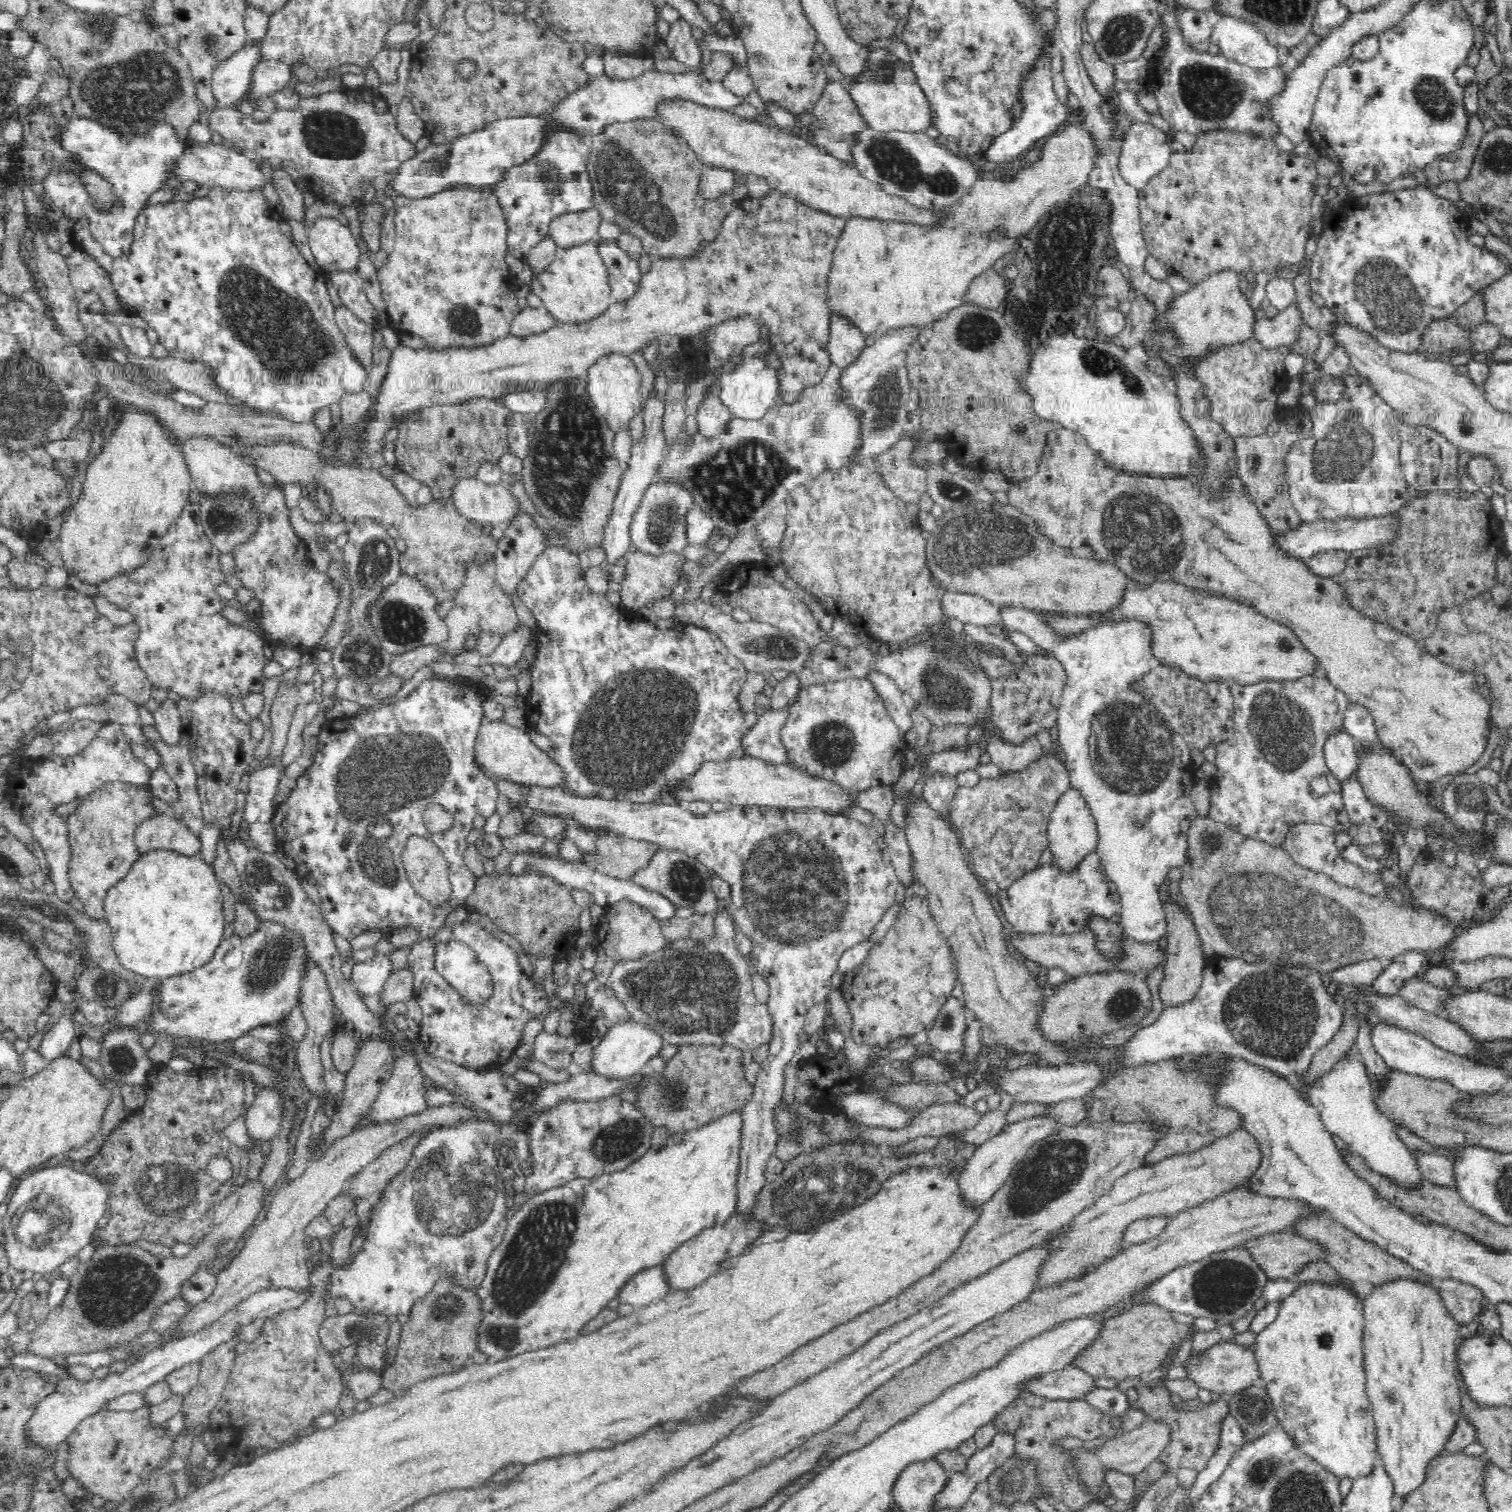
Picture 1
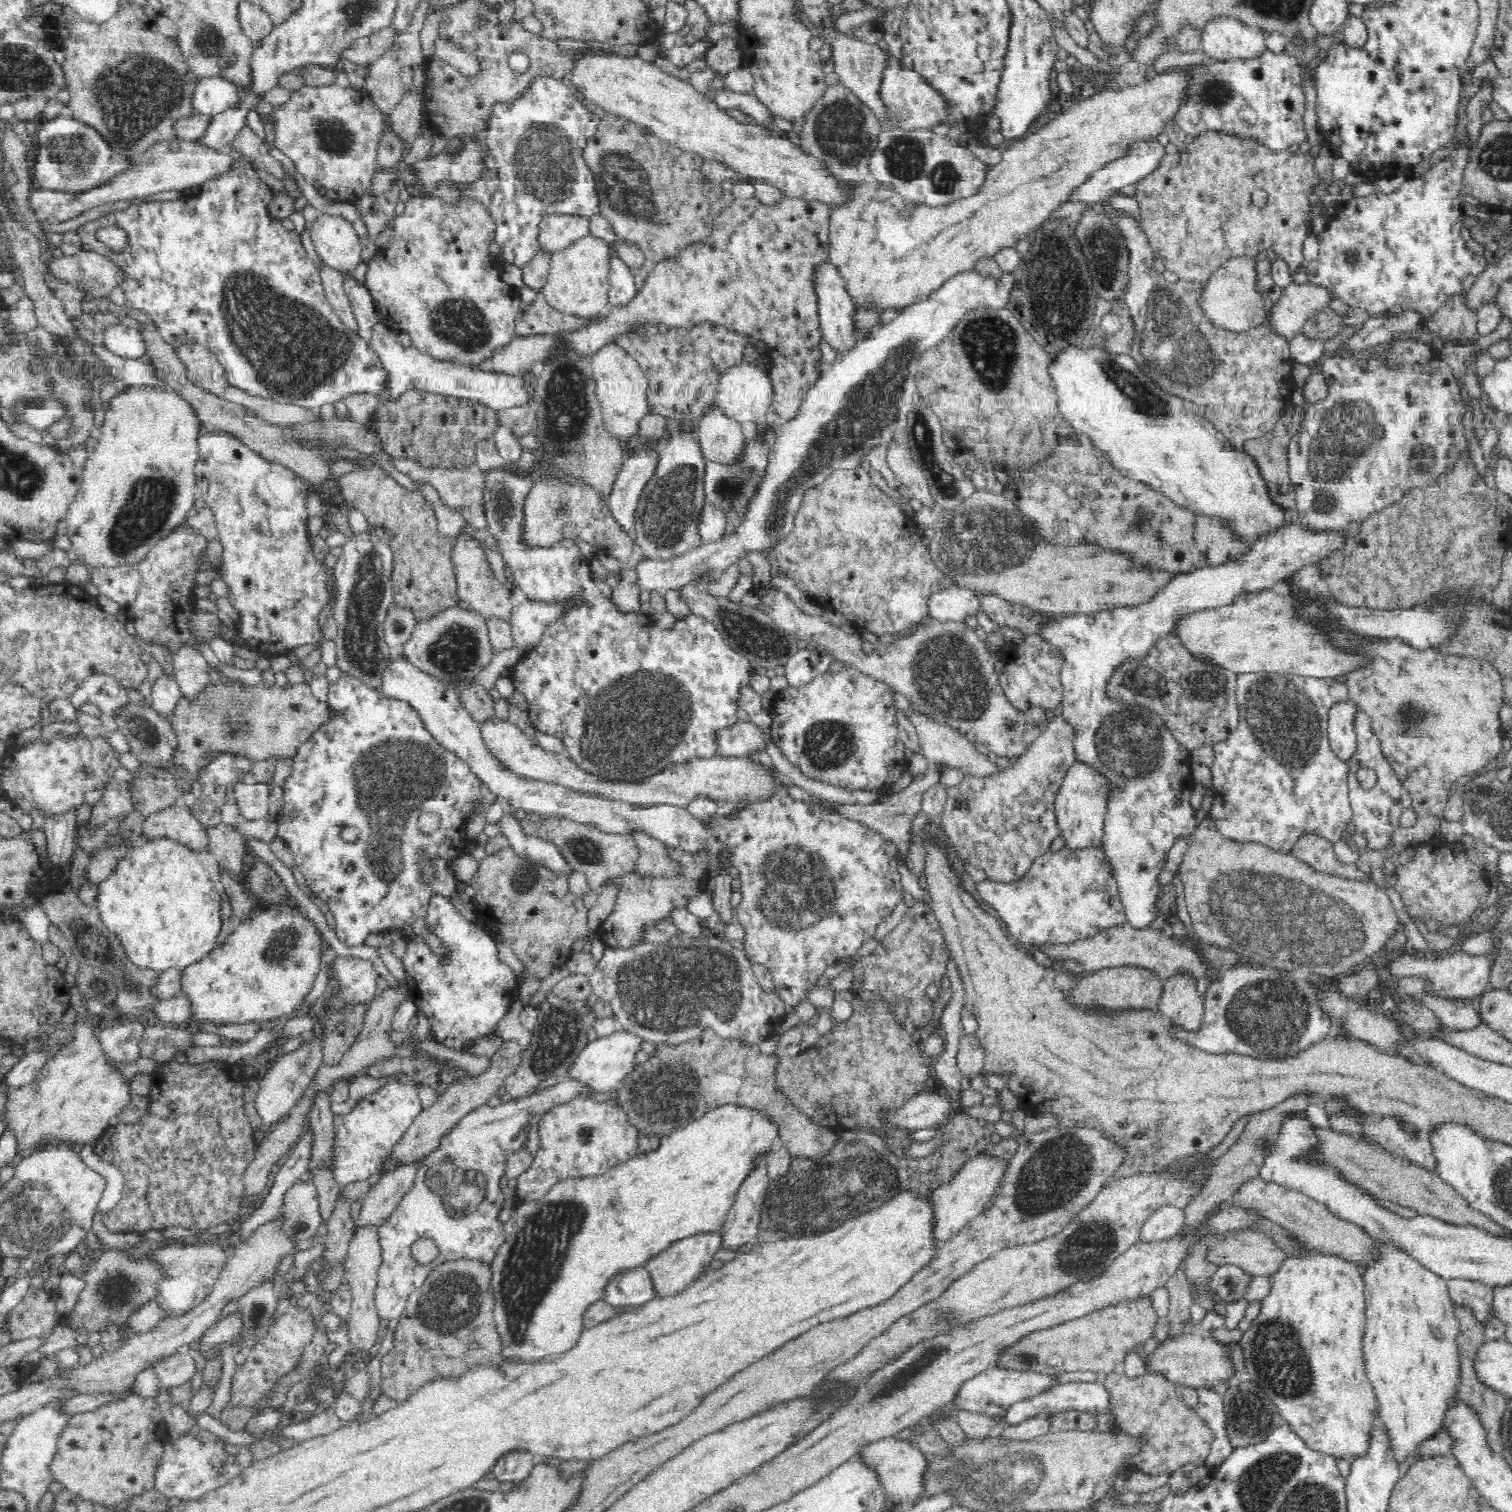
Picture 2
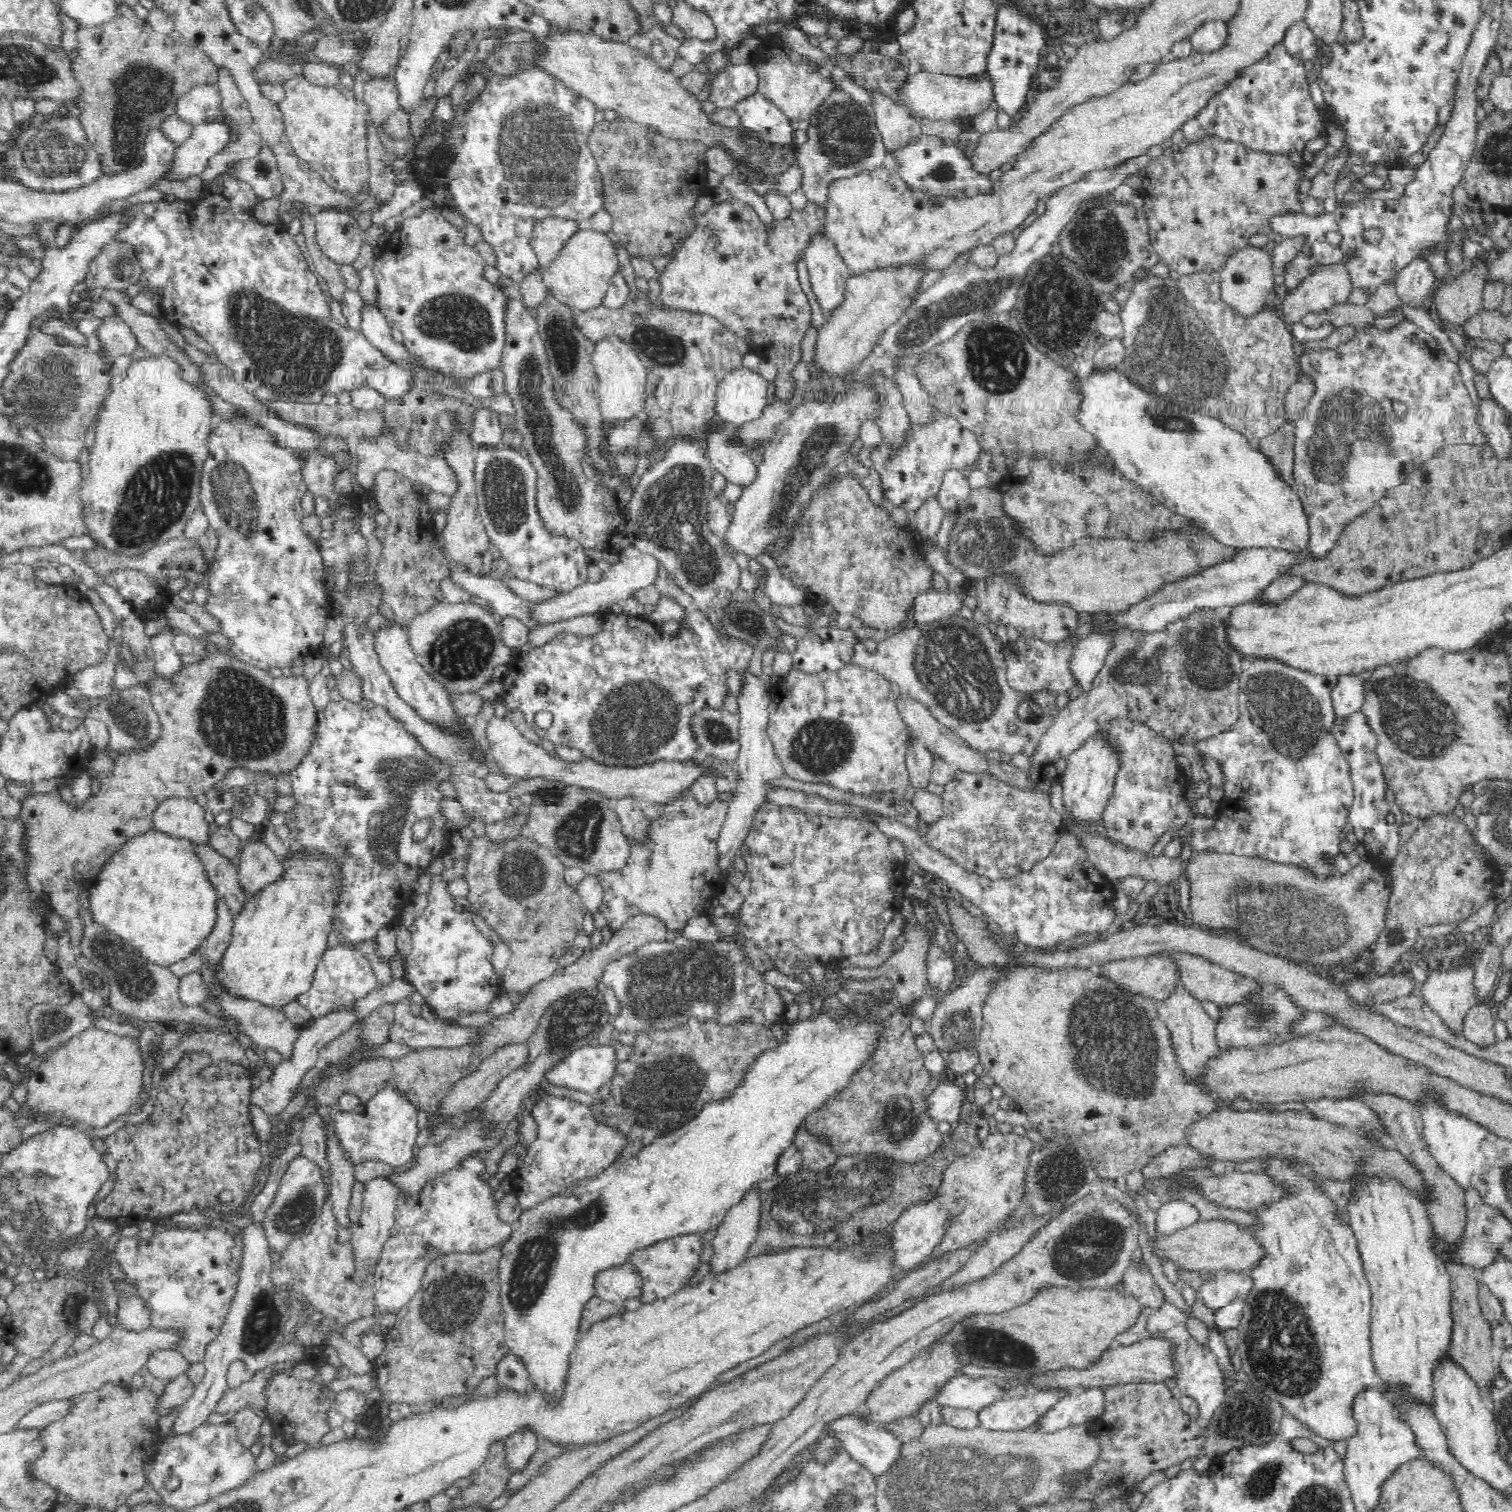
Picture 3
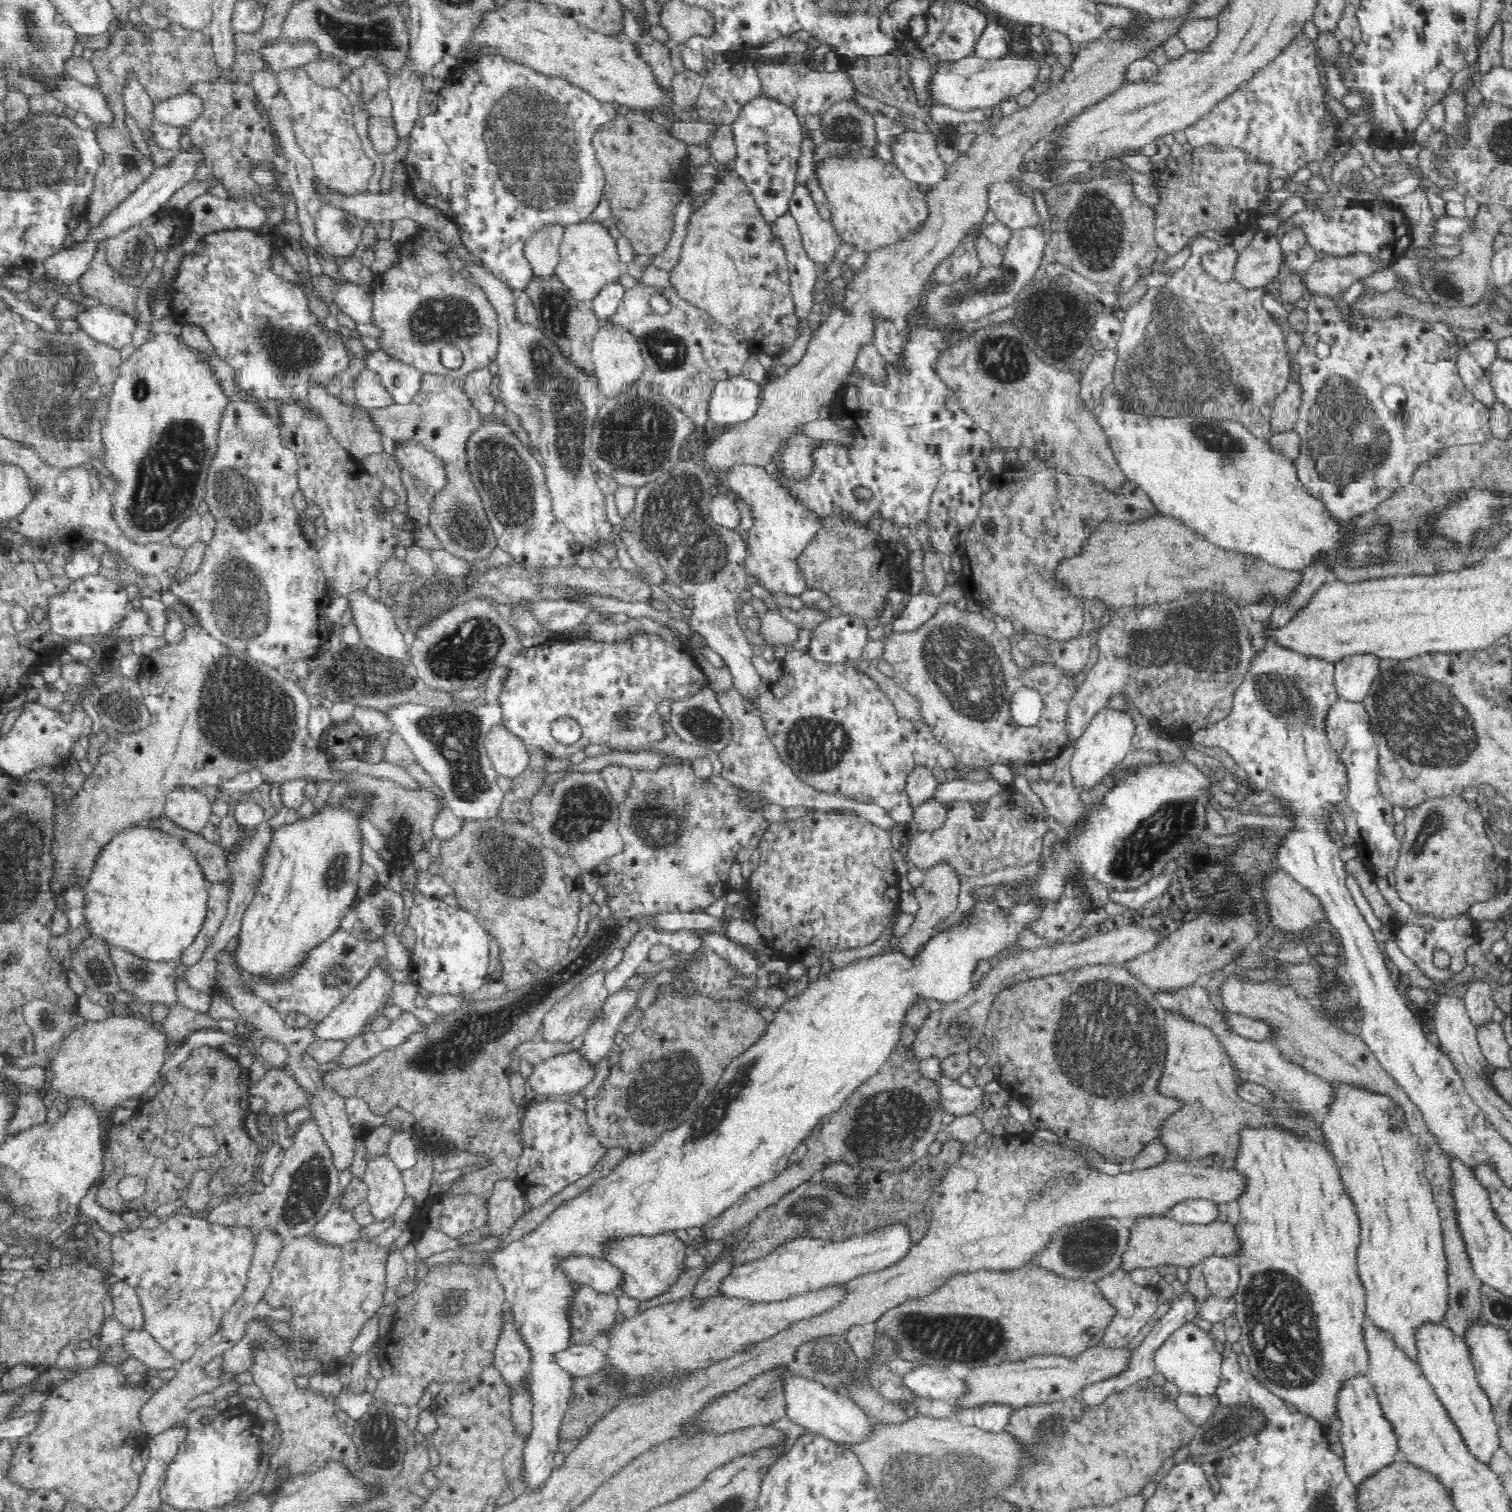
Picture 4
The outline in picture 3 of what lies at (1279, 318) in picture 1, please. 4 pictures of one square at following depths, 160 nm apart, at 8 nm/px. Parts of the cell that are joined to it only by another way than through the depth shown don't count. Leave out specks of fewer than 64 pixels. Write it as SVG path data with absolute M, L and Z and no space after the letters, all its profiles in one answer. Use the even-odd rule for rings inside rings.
M1344 263L1313 264L1311 273L1302 280L1300 286L1287 292L1283 301L1280 303L1279 312L1287 324L1290 324L1292 321L1298 322L1308 312L1326 310L1326 308L1332 308L1338 302L1348 300L1350 298L1350 292L1354 289L1352 277L1350 277L1348 267Z

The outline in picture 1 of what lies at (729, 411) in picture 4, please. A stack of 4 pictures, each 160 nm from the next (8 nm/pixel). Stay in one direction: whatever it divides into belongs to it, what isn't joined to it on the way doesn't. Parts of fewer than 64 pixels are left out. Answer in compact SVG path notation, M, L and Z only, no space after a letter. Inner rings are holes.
M764 353L744 356L734 370L721 374L716 383L719 385L720 400L727 406L733 418L760 420L776 406L777 374L775 369L770 367Z

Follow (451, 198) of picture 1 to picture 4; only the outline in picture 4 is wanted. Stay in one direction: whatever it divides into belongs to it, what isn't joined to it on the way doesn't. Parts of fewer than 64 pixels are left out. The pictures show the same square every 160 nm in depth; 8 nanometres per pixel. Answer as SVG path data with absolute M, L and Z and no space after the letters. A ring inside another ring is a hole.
M419 231L415 236L398 244L398 249L398 264L374 276L371 284L371 322L380 332L376 338L378 351L382 351L390 359L418 368L423 373L450 375L461 380L471 370L488 367L497 356L499 324L497 312L487 294L473 280L465 278L465 275L452 267L445 256L448 252L447 246L442 245L438 235L434 235L433 232ZM448 345L462 351L463 365L459 368L446 368L440 361L440 352Z

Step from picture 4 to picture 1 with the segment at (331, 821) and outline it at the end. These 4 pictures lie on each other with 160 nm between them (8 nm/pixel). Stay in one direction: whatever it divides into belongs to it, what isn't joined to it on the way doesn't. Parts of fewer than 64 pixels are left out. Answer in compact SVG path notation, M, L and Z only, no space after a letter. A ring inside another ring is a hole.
M260 920L250 936L233 935L223 938L210 962L198 968L170 976L157 989L157 999L150 1012L150 1027L156 1034L168 1033L183 1040L206 1040L212 1044L226 1044L262 1025L278 1025L298 1007L303 992L302 982L310 964L306 942L300 933L278 922Z

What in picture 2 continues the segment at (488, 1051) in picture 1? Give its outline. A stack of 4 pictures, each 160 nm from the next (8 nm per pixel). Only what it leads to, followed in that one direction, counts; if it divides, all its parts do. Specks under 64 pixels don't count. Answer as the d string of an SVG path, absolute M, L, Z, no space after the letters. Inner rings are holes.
M431 893L426 913L426 932L436 937L446 952L434 952L425 936L414 934L407 939L407 952L402 960L406 969L408 999L412 999L429 1020L432 1038L436 1042L461 1051L468 1039L497 1032L498 1022L518 996L518 977L508 965L498 961L496 940L482 930L478 921L468 920L456 912L454 903L446 895Z

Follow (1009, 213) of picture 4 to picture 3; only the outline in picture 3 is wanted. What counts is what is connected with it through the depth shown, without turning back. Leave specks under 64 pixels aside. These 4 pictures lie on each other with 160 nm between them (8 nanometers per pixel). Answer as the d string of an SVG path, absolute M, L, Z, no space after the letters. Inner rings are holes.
M925 135L918 136L918 142L906 148L900 148L894 152L891 159L888 159L888 165L900 173L900 177L910 184L914 189L922 189L934 194L934 196L943 195L951 197L952 194L964 194L966 197L976 197L984 194L986 196L993 192L994 182L988 176L982 176L971 169L970 159L964 151L955 145L946 145L940 137Z

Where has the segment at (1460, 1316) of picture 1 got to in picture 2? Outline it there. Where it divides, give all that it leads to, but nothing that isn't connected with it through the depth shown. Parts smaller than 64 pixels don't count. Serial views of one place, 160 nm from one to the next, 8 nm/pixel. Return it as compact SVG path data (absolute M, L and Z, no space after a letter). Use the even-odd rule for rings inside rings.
M1460 1278L1447 1279L1449 1284L1450 1297L1454 1304L1468 1305L1474 1309L1474 1315L1485 1324L1493 1315L1493 1288L1478 1280L1464 1280Z

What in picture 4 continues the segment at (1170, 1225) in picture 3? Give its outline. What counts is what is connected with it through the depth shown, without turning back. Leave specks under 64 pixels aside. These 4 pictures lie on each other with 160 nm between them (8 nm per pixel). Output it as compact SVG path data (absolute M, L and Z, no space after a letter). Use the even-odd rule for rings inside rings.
M1200 1198L1187 1199L1175 1205L1167 1216L1178 1222L1192 1225L1206 1225L1218 1221L1218 1216L1223 1211L1223 1205Z

